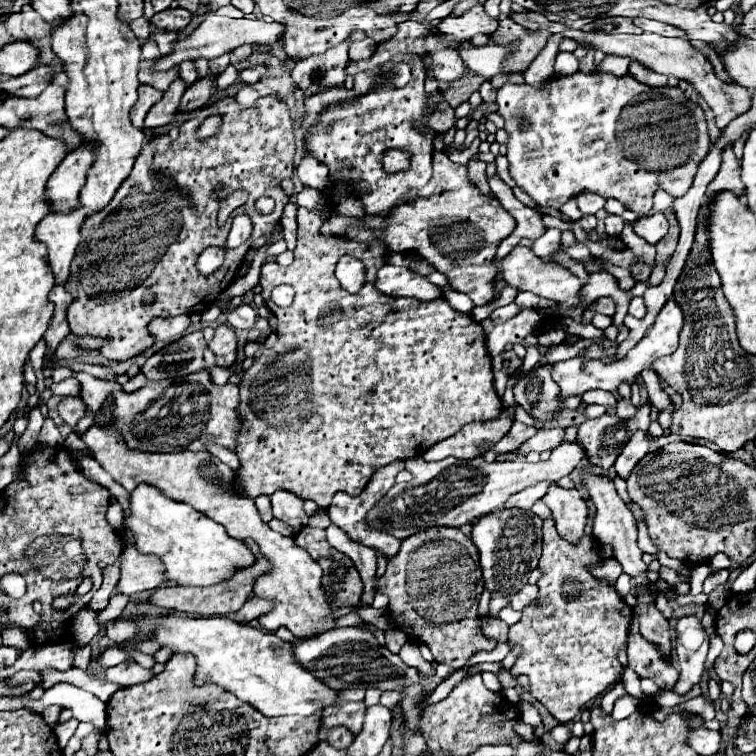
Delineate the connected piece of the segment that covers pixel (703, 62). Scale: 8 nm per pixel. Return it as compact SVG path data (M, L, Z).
M512 11L512 19L518 21L520 25L524 25L526 29L530 31L536 31L536 29L548 29L550 33L562 33L564 37L570 37L570 39L576 39L578 43L590 43L592 47L596 49L602 49L604 53L614 53L614 55L624 55L624 57L630 57L630 59L636 59L640 61L642 65L648 65L650 69L654 69L656 73L662 73L662 75L674 75L676 79L686 79L694 85L694 89L706 99L706 103L710 105L710 109L714 111L716 115L716 125L720 129L724 129L734 117L738 117L740 113L748 111L750 107L750 99L752 99L752 91L738 85L736 81L722 81L712 63L708 61L708 57L704 57L690 41L686 39L670 39L670 37L662 37L662 35L648 35L648 33L642 33L642 35L620 35L620 33L584 33L580 29L566 29L564 25L560 23L552 23L548 21L542 13L514 13Z

